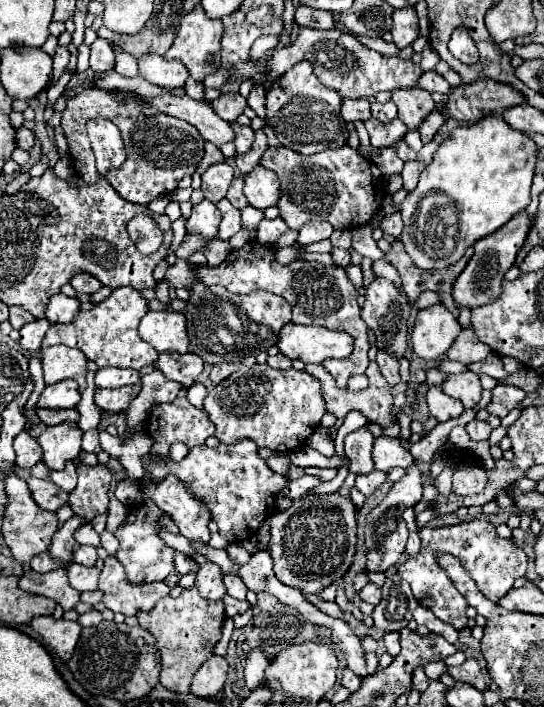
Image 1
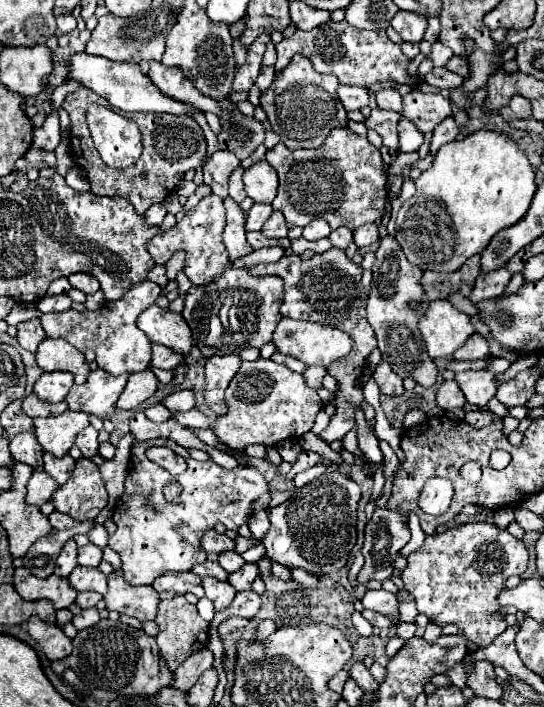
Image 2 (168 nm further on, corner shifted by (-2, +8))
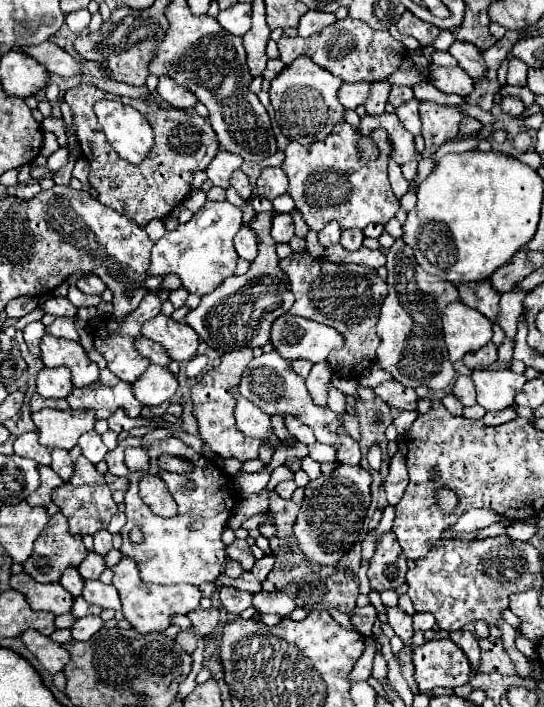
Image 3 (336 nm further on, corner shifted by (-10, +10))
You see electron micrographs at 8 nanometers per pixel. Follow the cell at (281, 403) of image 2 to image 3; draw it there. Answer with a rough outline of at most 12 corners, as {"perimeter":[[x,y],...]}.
{"perimeter":[[276,351],[252,359],[240,393],[268,415],[292,413],[338,463],[360,465],[360,447],[326,429],[304,379]]}

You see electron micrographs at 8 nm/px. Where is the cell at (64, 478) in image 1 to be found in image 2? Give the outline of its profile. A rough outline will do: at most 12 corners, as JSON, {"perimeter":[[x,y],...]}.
{"perimeter":[[44,453],[44,471],[60,485],[74,471],[70,455],[54,457]]}

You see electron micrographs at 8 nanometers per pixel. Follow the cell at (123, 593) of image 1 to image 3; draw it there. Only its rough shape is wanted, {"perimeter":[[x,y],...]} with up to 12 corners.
{"perimeter":[[122,557],[112,585],[138,633],[164,631],[200,607],[194,585],[144,583]]}

